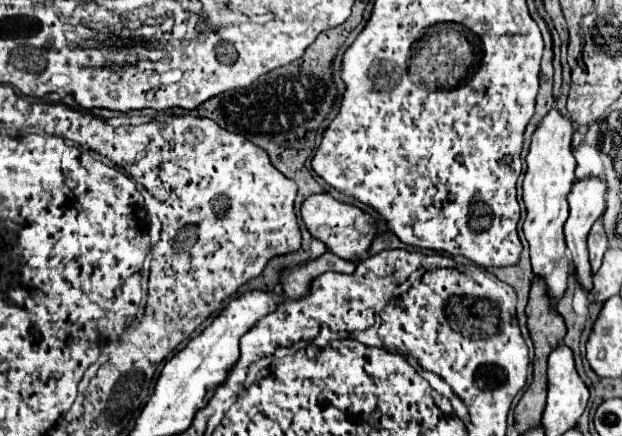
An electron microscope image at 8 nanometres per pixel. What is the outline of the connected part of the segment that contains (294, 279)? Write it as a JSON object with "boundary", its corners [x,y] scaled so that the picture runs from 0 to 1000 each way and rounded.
{"boundary":[[[524,578],[521,587],[514,587],[508,596],[498,596],[492,606],[482,606],[482,610],[473,610],[466,619],[457,619],[457,633],[450,642],[457,679],[463,688],[482,688],[482,683],[495,679],[495,661],[498,661],[502,642],[508,633],[527,624],[527,619],[550,624],[550,628],[566,628],[572,619],[572,606],[559,601],[559,596],[547,596],[534,578]]]}

